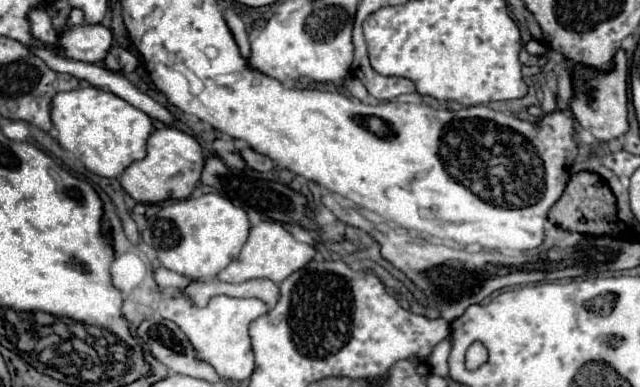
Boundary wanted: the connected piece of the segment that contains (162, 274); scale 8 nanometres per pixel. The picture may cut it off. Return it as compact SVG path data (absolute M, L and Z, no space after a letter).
M156 267L154 269L154 279L160 287L186 287L190 283L190 279L174 273L174 271L168 271L164 267Z

